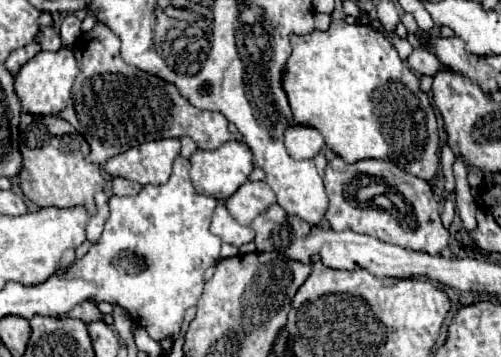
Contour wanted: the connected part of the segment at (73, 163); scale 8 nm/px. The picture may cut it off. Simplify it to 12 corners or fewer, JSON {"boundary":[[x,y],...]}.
{"boundary":[[23,112],[19,186],[95,214],[101,168],[67,120]]}

